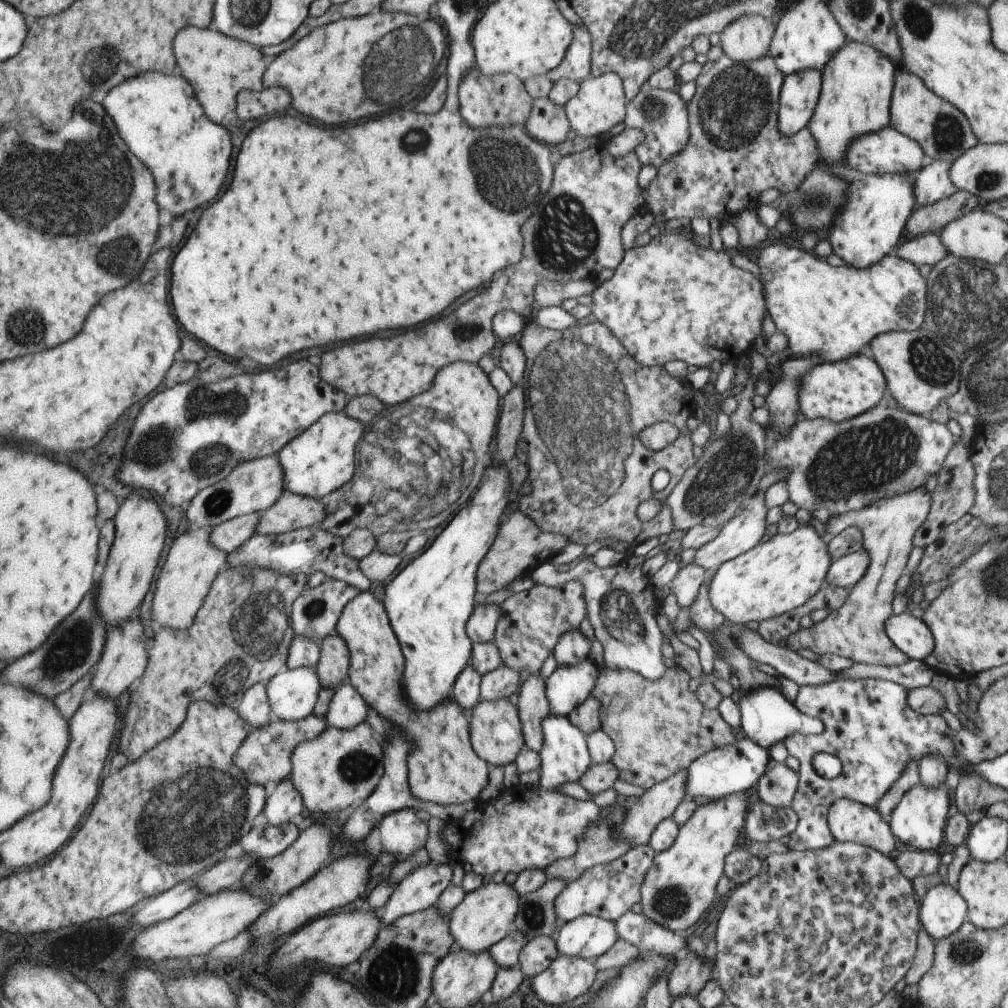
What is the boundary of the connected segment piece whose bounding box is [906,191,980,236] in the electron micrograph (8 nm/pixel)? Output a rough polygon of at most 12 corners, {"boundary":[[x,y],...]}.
{"boundary":[[958,191],[916,207],[907,220],[914,236],[939,233],[979,207],[978,197]]}

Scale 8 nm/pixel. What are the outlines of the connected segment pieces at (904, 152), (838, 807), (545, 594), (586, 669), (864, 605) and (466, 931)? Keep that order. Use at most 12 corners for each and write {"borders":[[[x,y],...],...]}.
{"borders":[[[890,125],[856,138],[844,163],[916,174],[926,150]],[[848,799],[830,806],[838,842],[885,855],[895,834],[871,806]],[[580,581],[505,601],[502,663],[538,674],[586,618]],[[587,657],[546,679],[551,714],[569,716],[594,690]],[[926,486],[834,514],[870,566],[839,610],[785,640],[863,665],[909,661],[887,635],[896,582],[931,512]],[[501,878],[465,894],[452,938],[478,954],[513,929],[520,894]]]}

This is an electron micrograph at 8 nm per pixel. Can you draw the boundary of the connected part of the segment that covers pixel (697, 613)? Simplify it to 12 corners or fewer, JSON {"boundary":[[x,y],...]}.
{"boundary":[[712,573],[706,574],[696,601],[690,606],[692,622],[706,634],[724,627],[708,593]]}

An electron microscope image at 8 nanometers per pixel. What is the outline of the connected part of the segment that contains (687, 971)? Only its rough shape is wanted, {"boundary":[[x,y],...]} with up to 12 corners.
{"boundary":[[694,951],[676,958],[669,972],[672,1001],[697,994],[712,979],[715,964]]}

